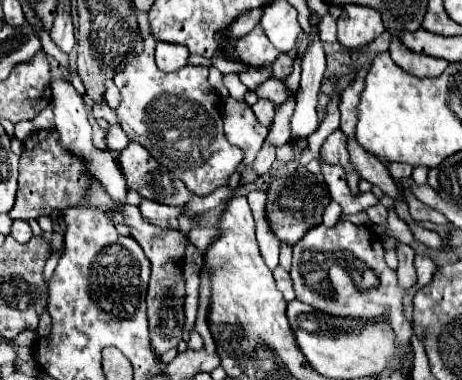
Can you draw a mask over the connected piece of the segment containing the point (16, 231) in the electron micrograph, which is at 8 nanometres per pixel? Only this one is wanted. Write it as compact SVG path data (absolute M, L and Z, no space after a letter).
M13 221L13 225L11 225L11 233L9 233L15 241L19 241L19 243L27 243L29 239L31 239L31 227L27 225L27 221Z

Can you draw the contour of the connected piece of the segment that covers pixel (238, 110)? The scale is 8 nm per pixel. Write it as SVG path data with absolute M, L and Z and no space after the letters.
M231 97L225 99L221 115L223 115L225 135L227 135L229 143L245 151L243 161L228 183L228 187L236 189L241 179L241 171L251 165L257 157L257 153L267 137L267 129L257 123L251 107L245 101L235 101Z

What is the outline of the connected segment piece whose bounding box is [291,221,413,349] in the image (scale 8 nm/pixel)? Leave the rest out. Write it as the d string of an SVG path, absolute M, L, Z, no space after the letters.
M339 221L331 229L327 229L325 225L317 225L293 247L291 279L293 279L299 301L333 317L349 317L349 319L363 319L363 321L379 321L387 317L391 331L395 333L395 345L399 349L411 347L413 327L411 327L411 321L403 313L403 297L409 293L409 289L399 287L397 271L391 271L383 259L381 241L373 237L373 243L371 243L371 233L367 229L361 229L353 225L351 221Z

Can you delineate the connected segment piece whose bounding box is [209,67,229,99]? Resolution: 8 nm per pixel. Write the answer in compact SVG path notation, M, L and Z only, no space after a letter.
M215 67L209 69L209 83L223 99L229 95L227 89L223 86L223 73L217 71Z

